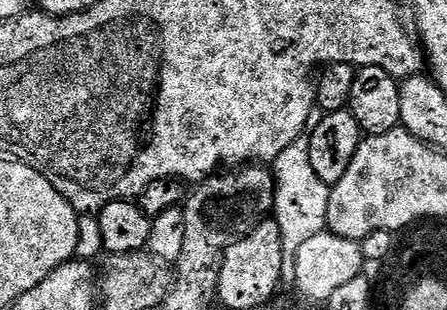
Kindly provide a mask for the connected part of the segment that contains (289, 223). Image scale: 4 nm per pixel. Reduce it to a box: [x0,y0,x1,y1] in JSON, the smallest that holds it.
[273,146,331,259]

